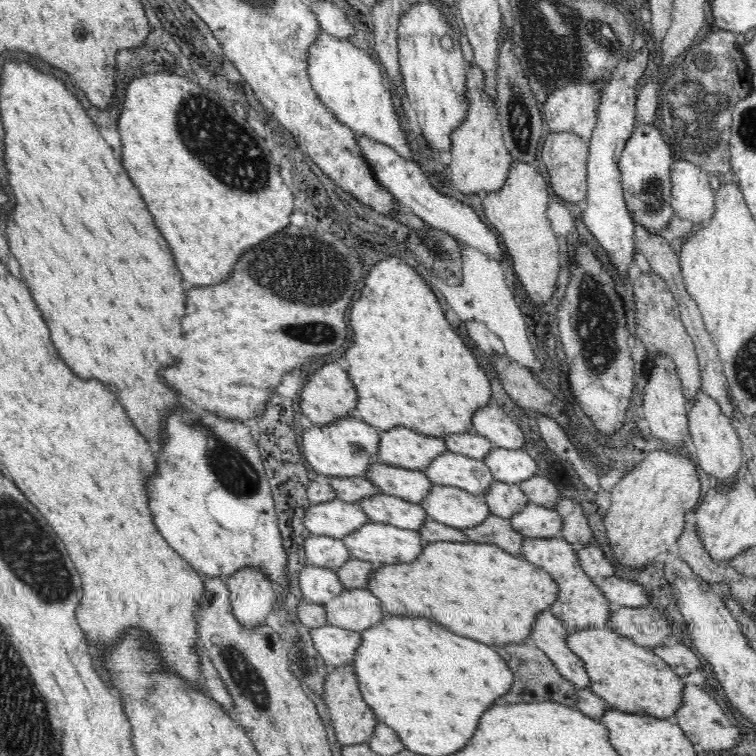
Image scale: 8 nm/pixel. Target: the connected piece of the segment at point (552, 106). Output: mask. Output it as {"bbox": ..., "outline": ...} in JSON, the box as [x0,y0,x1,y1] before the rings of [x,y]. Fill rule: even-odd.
{"bbox":[540,84,598,142],"outline":[[[566,84],[552,90],[540,108],[551,132],[571,132],[588,142],[596,126],[598,98],[597,84]]]}

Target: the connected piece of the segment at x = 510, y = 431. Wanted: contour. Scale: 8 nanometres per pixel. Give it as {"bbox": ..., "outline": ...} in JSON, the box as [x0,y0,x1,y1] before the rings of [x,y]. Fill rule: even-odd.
{"bbox":[472,406,524,450],"outline":[[[483,406],[472,417],[473,431],[485,436],[493,446],[508,450],[522,449],[524,434],[520,427],[498,408]]]}

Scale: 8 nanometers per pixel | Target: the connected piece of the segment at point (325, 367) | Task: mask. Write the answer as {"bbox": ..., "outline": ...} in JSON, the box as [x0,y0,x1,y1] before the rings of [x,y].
{"bbox":[298,364,358,426],"outline":[[[322,364],[320,368],[314,369],[314,372],[309,372],[306,384],[299,395],[298,406],[302,413],[318,426],[329,425],[342,417],[357,415],[355,412],[358,395],[354,383],[338,364]]]}

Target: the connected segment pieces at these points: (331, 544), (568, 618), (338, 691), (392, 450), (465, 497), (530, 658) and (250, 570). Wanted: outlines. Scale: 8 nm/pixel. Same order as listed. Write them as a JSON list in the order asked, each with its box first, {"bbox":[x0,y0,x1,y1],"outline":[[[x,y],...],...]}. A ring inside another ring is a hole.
[{"bbox":[303,534,351,570],"outline":[[[310,534],[303,541],[308,564],[335,570],[351,556],[343,539]]]},{"bbox":[521,536,612,633],"outline":[[[561,536],[552,538],[525,537],[521,548],[521,556],[534,566],[545,570],[559,586],[557,599],[548,609],[564,623],[568,633],[588,627],[607,626],[609,614],[612,612],[608,599],[597,587],[596,581],[583,571],[575,553],[576,549],[577,547],[571,545]]]},{"bbox":[323,663,378,746],"outline":[[[353,663],[330,668],[325,676],[323,700],[328,707],[328,714],[330,714],[330,720],[334,727],[336,741],[342,746],[367,743],[378,720],[374,718],[374,713],[368,708],[368,704],[364,702],[360,693],[360,684],[356,679]]]},{"bbox":[378,426,447,471],"outline":[[[404,426],[378,431],[379,461],[390,466],[422,471],[447,450],[442,438],[420,434]]]},{"bbox":[420,485,491,530],"outline":[[[433,485],[430,494],[424,498],[424,502],[420,505],[426,510],[428,519],[460,530],[478,526],[491,513],[485,495],[469,494],[464,490],[453,488],[453,486]]]},{"bbox":[493,640,578,708],"outline":[[[523,640],[520,644],[511,644],[503,647],[495,646],[493,649],[504,659],[508,668],[514,675],[514,684],[508,696],[498,698],[504,704],[528,704],[530,702],[554,702],[574,708],[578,694],[577,689],[557,671],[553,662],[531,640]],[[512,694],[530,694],[530,696],[512,696]]]},{"bbox":[225,567,278,629],"outline":[[[244,567],[225,580],[230,591],[232,613],[246,629],[266,623],[278,597],[272,581],[256,567]]]}]

